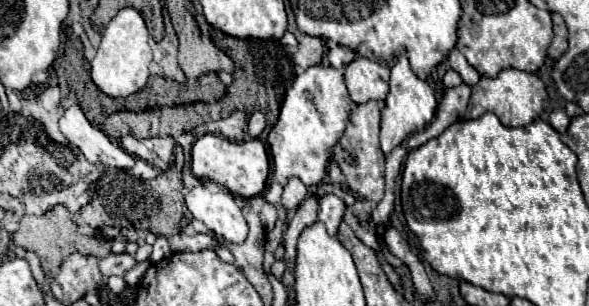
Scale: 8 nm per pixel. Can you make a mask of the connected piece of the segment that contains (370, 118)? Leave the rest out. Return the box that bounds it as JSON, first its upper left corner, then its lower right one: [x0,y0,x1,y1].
[331,100,385,252]

